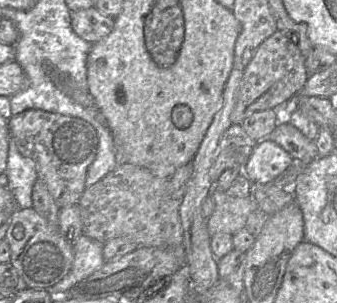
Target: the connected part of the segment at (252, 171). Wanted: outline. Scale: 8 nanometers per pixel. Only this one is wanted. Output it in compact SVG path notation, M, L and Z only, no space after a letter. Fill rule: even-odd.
M270 138L256 143L243 171L251 182L269 183L294 162L291 155Z

